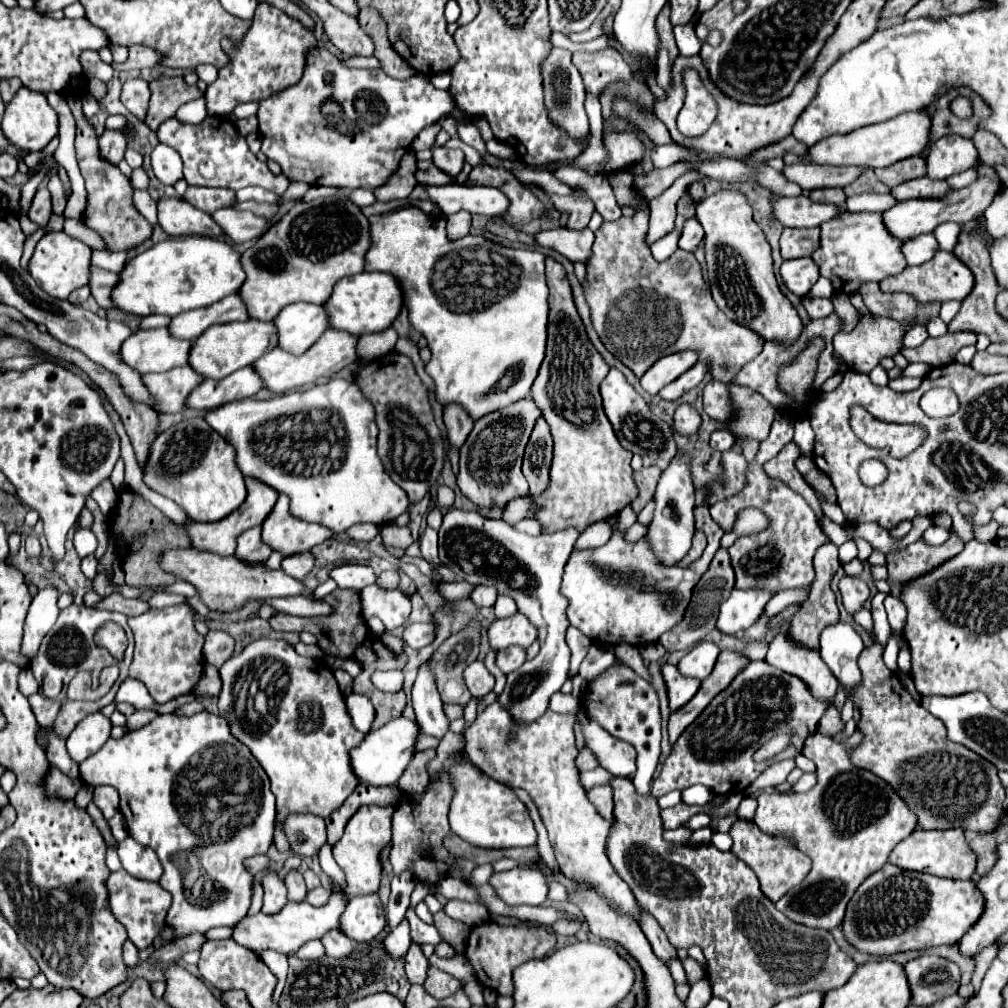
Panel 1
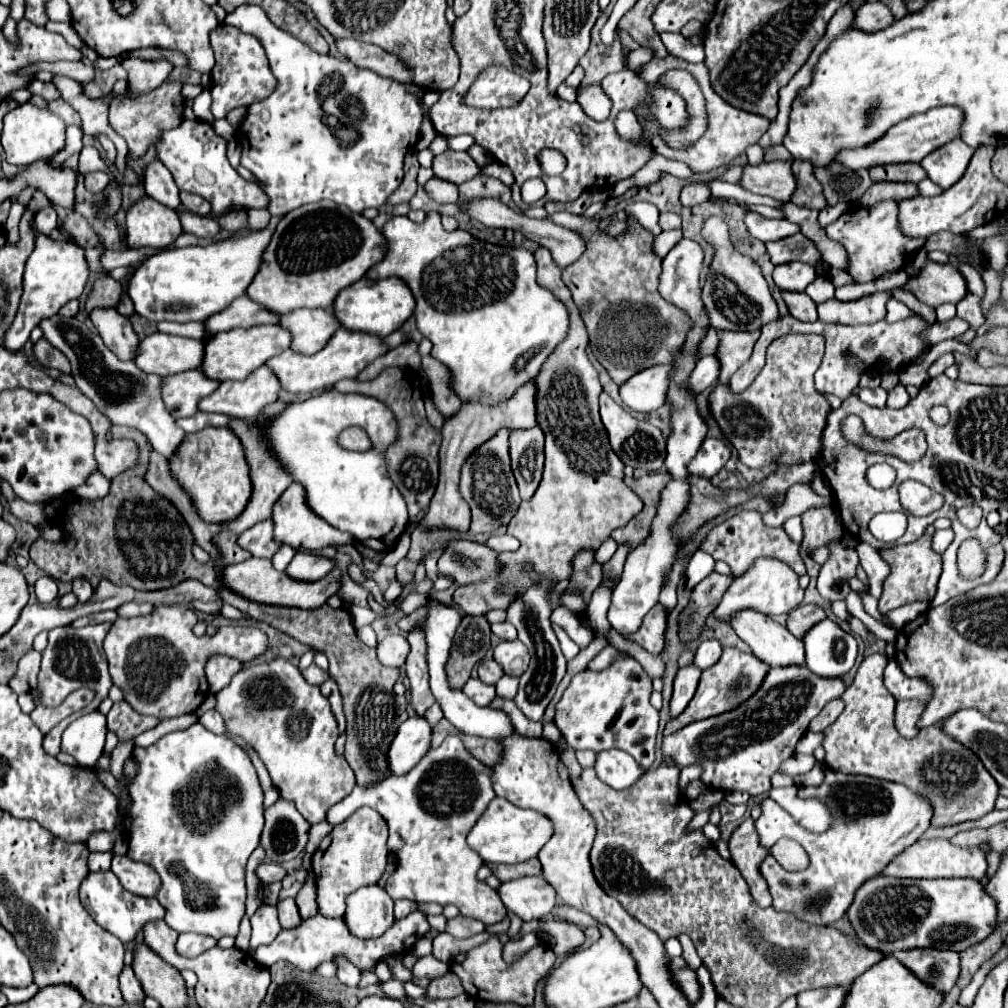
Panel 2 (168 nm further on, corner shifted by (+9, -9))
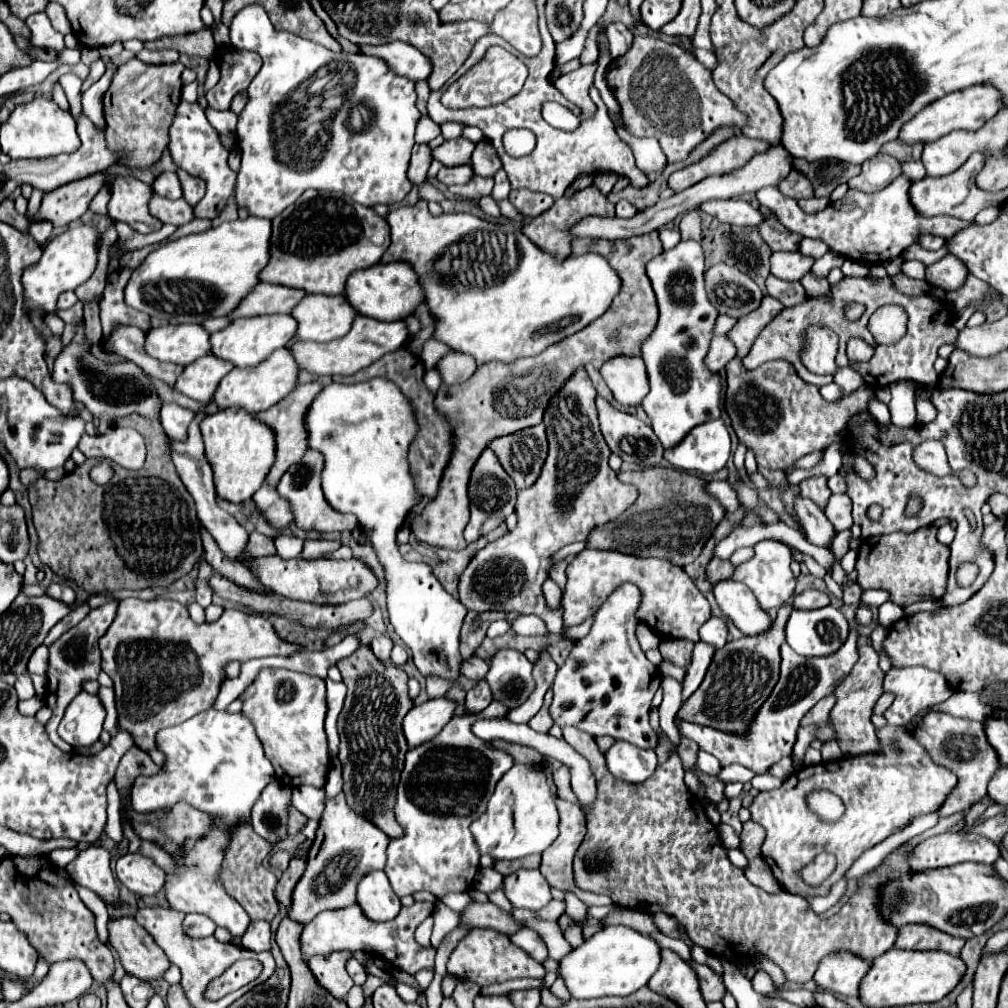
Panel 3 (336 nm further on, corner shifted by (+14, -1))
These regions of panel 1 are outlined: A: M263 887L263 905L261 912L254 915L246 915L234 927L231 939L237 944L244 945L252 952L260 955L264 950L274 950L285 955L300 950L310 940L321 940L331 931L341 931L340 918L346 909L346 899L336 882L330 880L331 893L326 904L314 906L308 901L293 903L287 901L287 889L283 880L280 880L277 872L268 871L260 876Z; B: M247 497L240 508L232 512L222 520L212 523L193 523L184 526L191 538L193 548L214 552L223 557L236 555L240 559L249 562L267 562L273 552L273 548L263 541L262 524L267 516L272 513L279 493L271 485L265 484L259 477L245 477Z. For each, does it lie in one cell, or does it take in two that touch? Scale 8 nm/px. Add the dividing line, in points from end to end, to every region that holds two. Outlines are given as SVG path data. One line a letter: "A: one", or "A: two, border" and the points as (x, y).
A: two, border (287, 901), (278, 913), (267, 915), (261, 912)
B: two, border (260, 526), (255, 525), (245, 529), (237, 537), (235, 554)

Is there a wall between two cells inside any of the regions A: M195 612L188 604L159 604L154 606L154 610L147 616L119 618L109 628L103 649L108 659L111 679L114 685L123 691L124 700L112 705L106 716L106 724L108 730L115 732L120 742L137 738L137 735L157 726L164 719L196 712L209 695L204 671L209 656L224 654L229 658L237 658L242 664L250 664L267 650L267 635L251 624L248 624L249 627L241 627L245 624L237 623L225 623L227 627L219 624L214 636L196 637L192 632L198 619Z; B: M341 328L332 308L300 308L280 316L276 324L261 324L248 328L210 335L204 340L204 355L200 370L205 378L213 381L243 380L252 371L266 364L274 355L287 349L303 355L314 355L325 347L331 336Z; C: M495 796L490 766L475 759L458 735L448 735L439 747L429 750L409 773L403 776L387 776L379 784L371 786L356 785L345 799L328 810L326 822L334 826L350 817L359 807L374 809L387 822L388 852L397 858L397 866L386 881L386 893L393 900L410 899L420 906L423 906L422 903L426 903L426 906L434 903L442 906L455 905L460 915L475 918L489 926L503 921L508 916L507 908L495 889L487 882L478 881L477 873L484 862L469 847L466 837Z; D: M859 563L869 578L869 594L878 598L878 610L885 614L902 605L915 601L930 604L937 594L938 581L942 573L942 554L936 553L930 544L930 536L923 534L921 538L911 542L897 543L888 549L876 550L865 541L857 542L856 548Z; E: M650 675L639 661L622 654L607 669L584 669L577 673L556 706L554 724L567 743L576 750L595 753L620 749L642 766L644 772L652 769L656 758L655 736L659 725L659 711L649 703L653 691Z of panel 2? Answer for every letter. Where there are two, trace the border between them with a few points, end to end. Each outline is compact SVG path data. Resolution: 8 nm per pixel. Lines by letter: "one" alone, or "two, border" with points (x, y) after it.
A: two, border (124, 699), (137, 713), (157, 716), (161, 720)
B: two, border (276, 324), (284, 328), (290, 335), (290, 347)
C: one
D: two, border (880, 550), (880, 555), (890, 566), (890, 572), (882, 583), (880, 598)
E: one

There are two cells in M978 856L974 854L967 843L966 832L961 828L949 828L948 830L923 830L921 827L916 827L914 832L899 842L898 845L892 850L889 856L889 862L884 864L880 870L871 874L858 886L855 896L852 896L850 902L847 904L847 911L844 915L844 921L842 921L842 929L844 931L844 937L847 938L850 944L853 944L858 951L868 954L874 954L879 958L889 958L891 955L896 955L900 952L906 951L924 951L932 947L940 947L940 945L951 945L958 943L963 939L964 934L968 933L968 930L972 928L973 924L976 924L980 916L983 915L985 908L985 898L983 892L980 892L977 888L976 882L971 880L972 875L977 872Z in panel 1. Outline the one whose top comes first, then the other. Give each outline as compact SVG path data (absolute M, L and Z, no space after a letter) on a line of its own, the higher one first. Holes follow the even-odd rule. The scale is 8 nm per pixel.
M916 827L908 838L896 845L889 856L889 862L904 870L915 870L955 880L970 880L977 872L977 860L978 856L969 847L966 832L961 828L923 830Z
M887 862L880 870L871 874L858 886L855 896L847 904L847 911L842 921L844 937L858 951L874 954L879 958L889 958L906 951L924 951L940 945L951 945L963 939L964 934L976 924L985 908L983 892L977 888L976 882L941 878L925 872L904 870Z

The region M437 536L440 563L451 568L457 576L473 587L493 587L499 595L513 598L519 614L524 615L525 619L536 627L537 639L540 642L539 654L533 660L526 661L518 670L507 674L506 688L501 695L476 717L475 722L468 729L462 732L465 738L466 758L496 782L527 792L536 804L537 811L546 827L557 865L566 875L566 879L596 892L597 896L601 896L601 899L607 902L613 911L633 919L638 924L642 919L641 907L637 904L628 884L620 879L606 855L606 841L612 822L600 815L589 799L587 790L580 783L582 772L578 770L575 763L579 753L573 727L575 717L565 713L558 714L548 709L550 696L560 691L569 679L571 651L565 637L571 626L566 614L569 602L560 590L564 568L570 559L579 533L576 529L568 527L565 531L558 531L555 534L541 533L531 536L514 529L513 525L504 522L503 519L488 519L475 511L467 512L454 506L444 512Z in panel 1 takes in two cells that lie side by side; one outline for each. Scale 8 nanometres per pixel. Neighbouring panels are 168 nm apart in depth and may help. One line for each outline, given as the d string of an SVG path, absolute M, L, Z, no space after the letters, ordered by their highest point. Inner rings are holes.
M455 506L444 512L441 528L437 531L439 538L439 560L444 566L451 568L463 581L473 587L493 587L499 595L513 598L516 610L524 615L537 630L537 639L540 652L537 656L515 670L507 674L506 688L497 698L516 721L529 723L543 716L548 711L550 696L560 691L563 684L569 679L571 651L568 647L566 634L570 625L567 618L568 600L560 593L564 568L573 552L574 543L579 533L576 529L568 527L565 531L555 534L541 533L531 536L523 534L513 528L513 525L502 520L492 520L481 516L477 512L459 510Z
M497 699L462 732L466 758L496 782L527 792L536 804L557 865L566 879L596 892L613 911L638 924L642 919L641 907L606 855L612 822L600 815L580 783L582 772L575 763L579 750L575 743L574 722L574 715L558 714L549 709L529 723L516 721Z

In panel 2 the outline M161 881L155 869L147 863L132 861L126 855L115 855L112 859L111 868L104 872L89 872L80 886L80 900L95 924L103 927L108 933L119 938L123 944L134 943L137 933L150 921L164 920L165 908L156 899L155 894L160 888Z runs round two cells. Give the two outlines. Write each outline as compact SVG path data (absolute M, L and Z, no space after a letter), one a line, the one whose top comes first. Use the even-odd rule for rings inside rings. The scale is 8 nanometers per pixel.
M115 855L110 870L133 895L154 897L161 885L159 875L151 865L132 861L126 855Z
M111 870L89 872L80 886L80 900L95 924L115 935L123 944L134 943L137 933L147 922L164 920L166 912L155 896L141 897L125 890Z

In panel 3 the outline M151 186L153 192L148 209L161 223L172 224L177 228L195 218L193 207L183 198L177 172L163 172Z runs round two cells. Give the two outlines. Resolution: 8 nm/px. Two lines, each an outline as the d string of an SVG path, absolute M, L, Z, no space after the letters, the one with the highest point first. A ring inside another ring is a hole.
M163 172L156 177L151 186L153 192L158 193L161 197L174 200L183 198L182 187L177 172Z
M151 192L148 205L150 214L157 217L163 224L172 224L175 227L189 223L195 218L193 207L184 198L174 200L161 197L156 192Z

